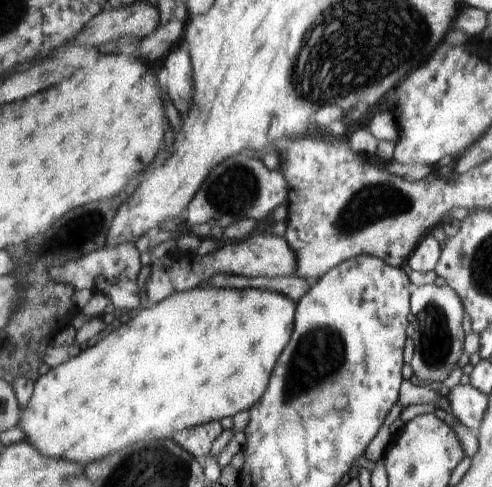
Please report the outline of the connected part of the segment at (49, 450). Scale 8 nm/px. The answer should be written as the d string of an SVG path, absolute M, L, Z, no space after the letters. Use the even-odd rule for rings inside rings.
M198 287L172 293L162 302L152 304L152 307L140 308L127 323L122 323L115 331L100 338L94 346L87 347L74 358L66 360L56 368L49 369L44 375L39 375L34 381L32 396L24 408L24 416L17 426L23 429L26 436L25 441L30 442L44 456L60 456L60 458L76 460L76 462L92 462L92 460L106 458L110 452L120 450L122 446L136 442L136 440L146 440L146 438L149 441L170 440L176 432L182 432L186 428L194 428L194 426L200 426L210 421L220 421L222 418L232 418L234 414L238 414L242 410L251 409L264 394L270 376L272 376L270 372L272 372L280 352L284 350L284 346L290 342L294 330L294 319L295 302L282 294L268 292L268 290L256 290L254 287L229 288L228 290L220 290L218 287Z

